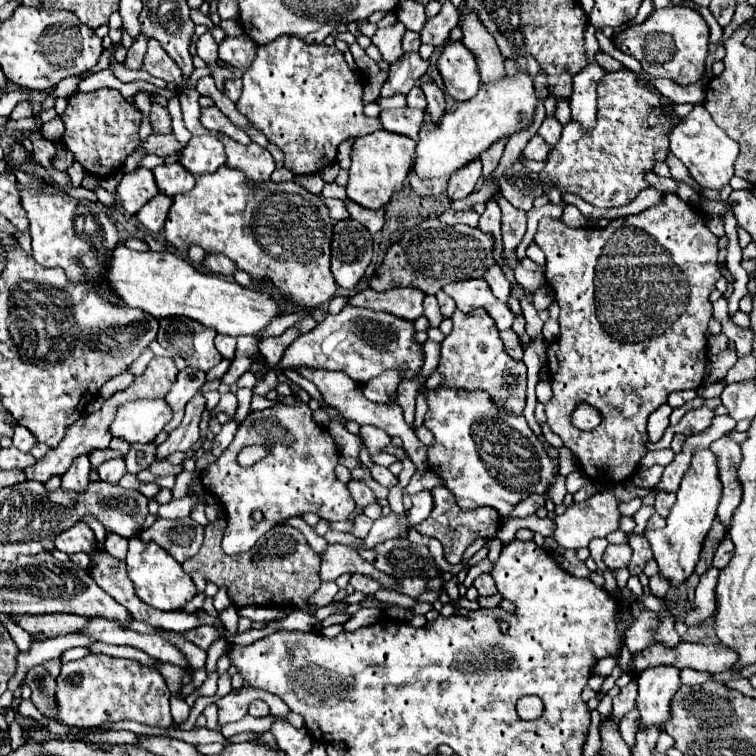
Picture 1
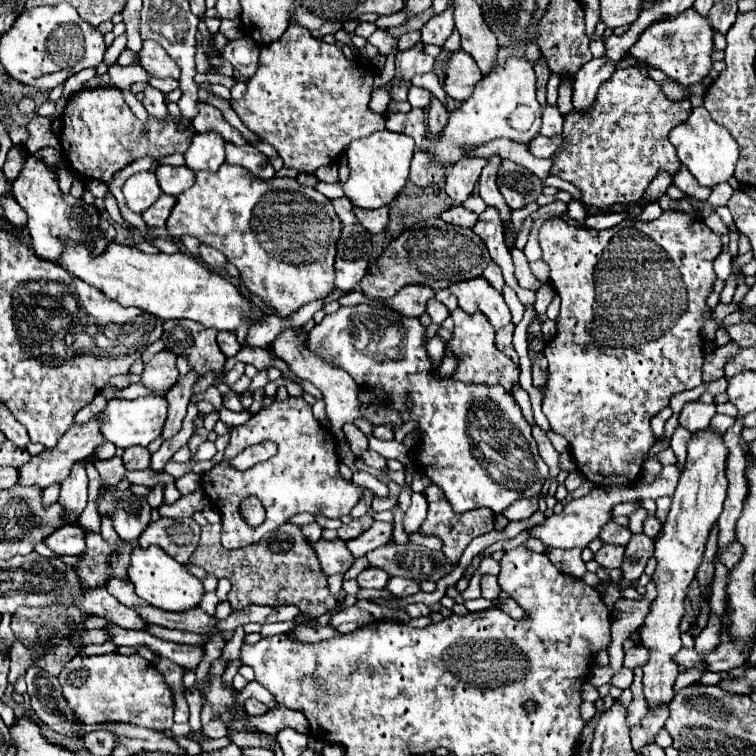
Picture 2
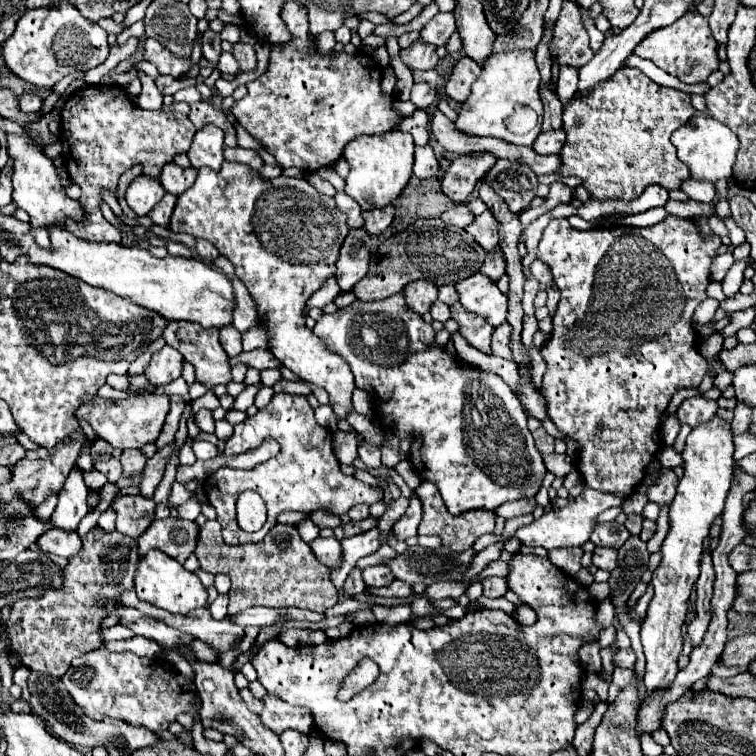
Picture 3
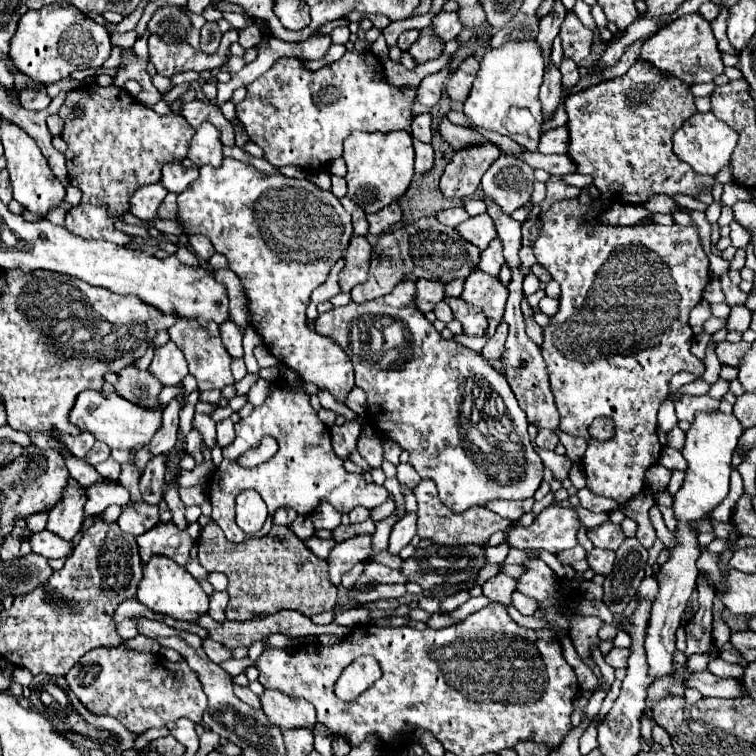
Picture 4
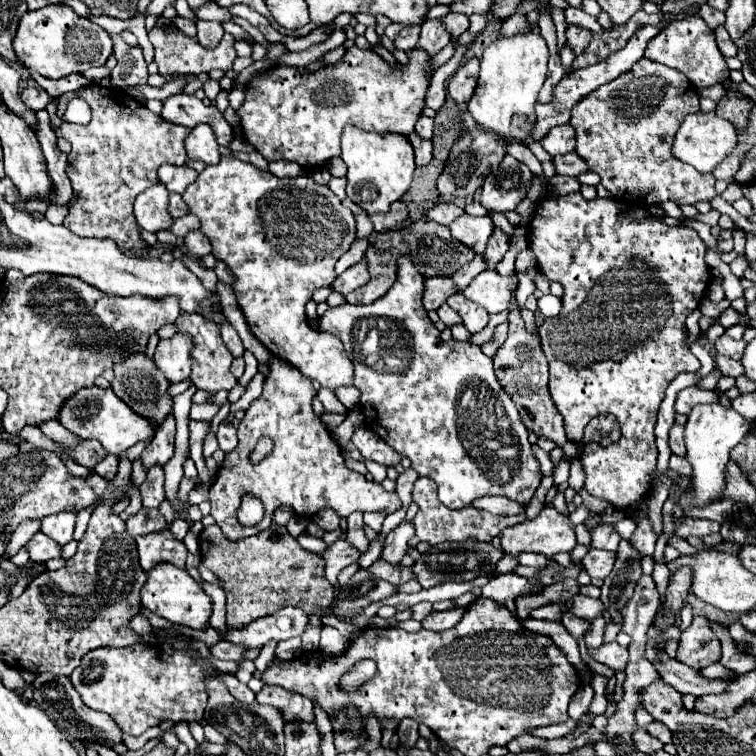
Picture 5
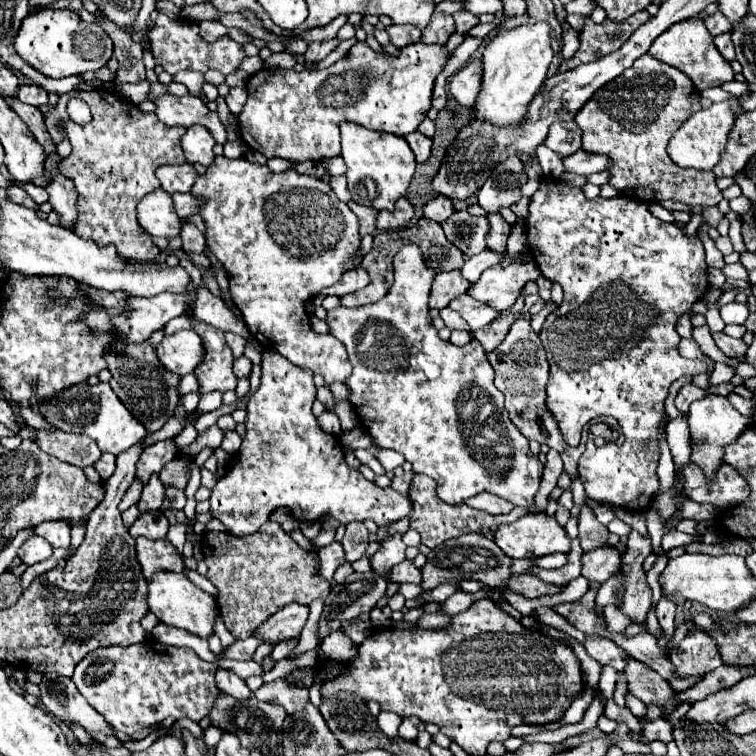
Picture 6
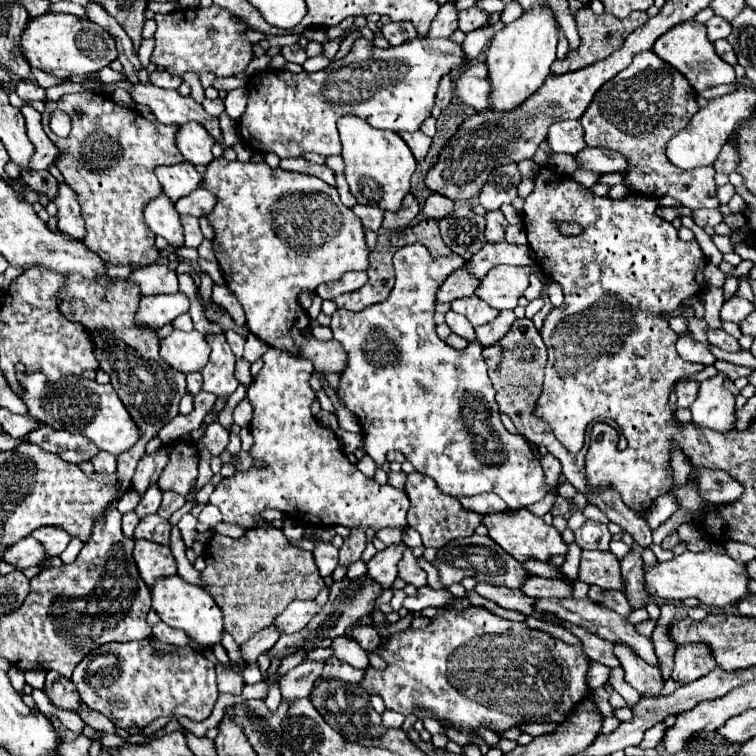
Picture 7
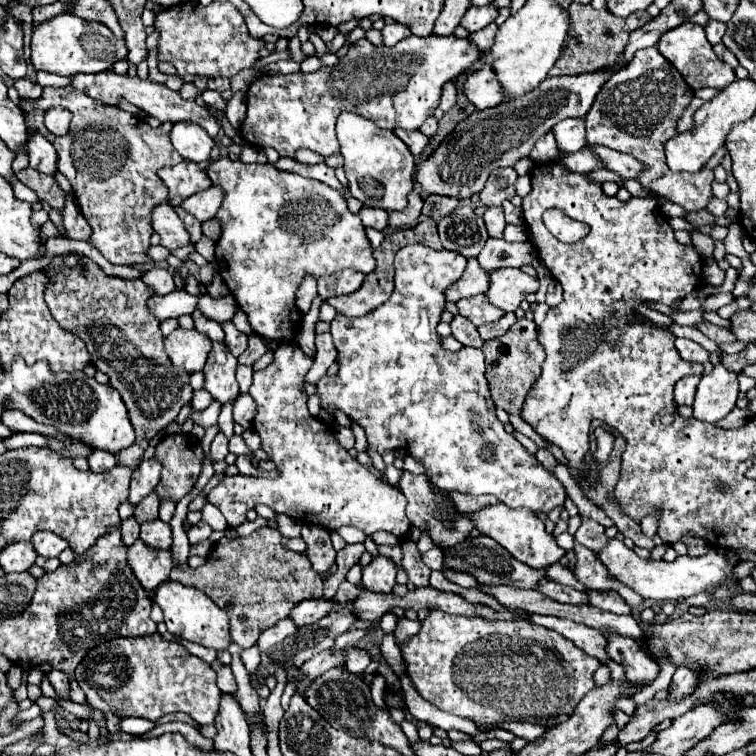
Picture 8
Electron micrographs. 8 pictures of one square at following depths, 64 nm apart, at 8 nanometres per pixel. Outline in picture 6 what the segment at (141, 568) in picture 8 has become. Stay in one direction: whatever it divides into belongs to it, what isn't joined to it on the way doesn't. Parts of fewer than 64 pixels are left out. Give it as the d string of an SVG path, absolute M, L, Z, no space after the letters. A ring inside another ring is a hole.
M136 538L136 556L146 580L158 570L184 572L184 556L170 544L170 540L146 540Z

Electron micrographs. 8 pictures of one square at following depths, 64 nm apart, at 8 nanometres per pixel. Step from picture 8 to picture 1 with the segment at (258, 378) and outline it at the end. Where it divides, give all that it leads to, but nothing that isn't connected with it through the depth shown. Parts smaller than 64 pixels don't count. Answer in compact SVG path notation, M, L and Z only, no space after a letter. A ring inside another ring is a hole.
M297 400L294 405L277 404L272 408L260 410L260 412L250 412L238 426L236 436L232 440L232 444L222 452L222 456L212 462L200 476L202 486L216 494L226 510L226 518L228 518L228 526L224 532L224 540L222 540L222 550L226 554L240 554L250 550L272 526L276 526L278 522L282 522L284 518L292 518L292 516L302 516L306 512L314 512L324 520L330 522L338 522L338 520L348 520L350 514L354 512L356 504L352 502L352 496L346 488L346 484L342 484L336 474L334 468L338 464L338 446L334 444L332 436L328 434L326 428L318 426L312 416L310 416L310 408L308 404ZM246 446L266 446L270 452L266 458L262 458L260 462L244 468L236 462L236 456L242 448ZM252 510L260 510L264 514L264 522L255 522L252 519Z

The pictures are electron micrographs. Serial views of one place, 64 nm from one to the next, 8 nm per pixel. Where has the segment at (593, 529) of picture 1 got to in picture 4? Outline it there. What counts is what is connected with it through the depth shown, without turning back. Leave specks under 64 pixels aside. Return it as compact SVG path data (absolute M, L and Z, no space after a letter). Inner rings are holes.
M588 488L578 490L578 498L580 498L580 506L590 512L612 512L612 510L620 508L620 504L616 500L606 498L606 496L598 496L598 494L590 492ZM548 506L530 526L512 528L508 532L508 544L512 548L544 548L552 554L568 550L578 544L578 530L582 522L578 518L578 506Z

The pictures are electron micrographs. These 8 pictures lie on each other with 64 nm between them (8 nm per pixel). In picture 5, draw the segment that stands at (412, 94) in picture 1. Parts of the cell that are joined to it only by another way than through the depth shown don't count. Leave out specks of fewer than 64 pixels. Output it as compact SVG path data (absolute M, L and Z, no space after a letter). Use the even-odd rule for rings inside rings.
M460 46L456 48L454 56L450 58L450 62L446 62L444 66L440 66L432 76L430 76L430 84L428 84L428 92L426 92L426 106L432 110L438 110L444 104L446 98L446 80L456 72L456 68L460 66L460 60L464 56L468 46Z

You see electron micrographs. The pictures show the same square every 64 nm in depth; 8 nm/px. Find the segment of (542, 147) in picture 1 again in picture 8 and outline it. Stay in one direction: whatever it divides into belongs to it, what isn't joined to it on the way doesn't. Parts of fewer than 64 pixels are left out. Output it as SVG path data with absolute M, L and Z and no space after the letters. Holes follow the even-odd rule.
M566 118L552 128L558 150L572 154L586 146L586 130L582 118Z

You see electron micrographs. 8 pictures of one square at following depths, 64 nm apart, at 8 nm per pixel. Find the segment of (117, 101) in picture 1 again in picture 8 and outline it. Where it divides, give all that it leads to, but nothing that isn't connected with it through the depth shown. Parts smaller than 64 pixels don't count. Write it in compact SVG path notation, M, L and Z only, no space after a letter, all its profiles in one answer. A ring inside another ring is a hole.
M44 88L42 98L36 102L24 100L22 110L26 110L26 126L36 128L42 132L56 148L58 152L58 170L68 178L72 184L72 192L76 196L76 202L80 206L82 216L92 228L90 244L100 250L100 254L112 262L112 264L146 264L150 262L148 258L148 248L150 248L150 236L152 236L152 226L150 226L150 210L168 200L168 188L164 182L158 178L158 168L162 166L174 166L182 162L182 156L176 152L176 148L170 142L170 128L172 124L160 124L158 128L152 128L146 124L142 118L120 110L118 106L106 106L98 104L98 100L90 100L84 92L66 92L64 88ZM52 106L62 106L62 108L72 108L72 124L70 132L66 136L54 136L48 132L44 126L44 112Z

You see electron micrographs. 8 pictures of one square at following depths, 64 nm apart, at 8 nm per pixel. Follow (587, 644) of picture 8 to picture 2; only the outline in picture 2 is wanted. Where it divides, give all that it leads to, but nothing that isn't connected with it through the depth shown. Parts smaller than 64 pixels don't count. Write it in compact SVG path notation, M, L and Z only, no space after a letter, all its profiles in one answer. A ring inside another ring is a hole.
M634 646L634 648L630 648L630 650L626 652L626 656L624 656L624 666L630 668L630 670L634 670L634 668L638 668L638 666L644 666L646 660L650 660L650 650L648 650L646 646Z

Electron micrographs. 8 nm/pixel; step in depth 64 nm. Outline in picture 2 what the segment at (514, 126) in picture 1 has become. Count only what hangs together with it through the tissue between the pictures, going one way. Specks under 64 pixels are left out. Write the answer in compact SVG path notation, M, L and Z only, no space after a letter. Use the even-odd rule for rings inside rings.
M508 58L504 66L498 66L492 74L484 76L476 84L474 94L466 102L462 102L460 108L448 114L446 128L442 128L438 136L426 134L426 156L434 160L434 164L448 170L468 152L496 138L510 138L514 142L528 144L538 134L542 124L541 106L534 92L536 76L532 64L526 58Z

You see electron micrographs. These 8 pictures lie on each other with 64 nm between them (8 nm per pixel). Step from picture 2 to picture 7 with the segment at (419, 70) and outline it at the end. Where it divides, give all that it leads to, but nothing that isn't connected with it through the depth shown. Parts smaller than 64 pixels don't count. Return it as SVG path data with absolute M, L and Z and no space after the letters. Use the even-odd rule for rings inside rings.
M448 2L440 6L436 18L430 24L428 38L450 38L450 34L458 28L458 10Z

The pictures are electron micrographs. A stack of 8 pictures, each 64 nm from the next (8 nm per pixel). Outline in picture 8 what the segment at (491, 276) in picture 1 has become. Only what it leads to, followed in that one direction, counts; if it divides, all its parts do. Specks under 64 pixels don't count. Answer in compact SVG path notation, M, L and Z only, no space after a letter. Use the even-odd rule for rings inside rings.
M500 206L488 208L486 214L484 214L484 222L486 222L486 228L488 228L488 236L490 238L502 238L506 220L504 220L504 212L502 212Z

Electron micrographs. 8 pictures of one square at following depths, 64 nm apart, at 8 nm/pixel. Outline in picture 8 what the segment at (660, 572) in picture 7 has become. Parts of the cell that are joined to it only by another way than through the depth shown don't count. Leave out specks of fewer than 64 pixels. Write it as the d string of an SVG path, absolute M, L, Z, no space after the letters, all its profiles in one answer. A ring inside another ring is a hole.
M612 538L608 546L598 552L600 560L608 566L608 570L626 586L630 586L634 592L638 592L642 598L652 598L652 600L680 600L688 598L706 590L712 590L712 600L724 602L732 600L734 594L738 594L740 580L732 574L734 564L726 560L726 556L718 550L710 550L704 556L678 556L674 562L664 562L664 560L644 560L636 556L634 550L626 548L622 540Z

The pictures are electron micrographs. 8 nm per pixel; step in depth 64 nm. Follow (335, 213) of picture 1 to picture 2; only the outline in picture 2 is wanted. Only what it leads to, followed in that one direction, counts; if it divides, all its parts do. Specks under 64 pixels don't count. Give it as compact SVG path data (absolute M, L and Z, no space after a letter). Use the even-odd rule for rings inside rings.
M346 196L334 198L332 204L334 204L336 216L342 220L342 224L354 224L354 222L356 222L356 216L352 214L352 202L350 202Z

